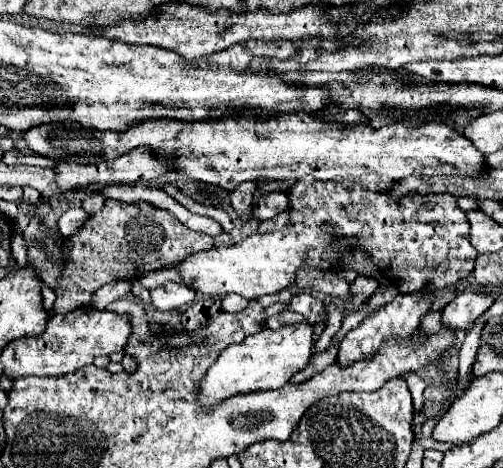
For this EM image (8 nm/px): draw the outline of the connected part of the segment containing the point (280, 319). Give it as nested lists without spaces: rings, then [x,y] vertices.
[[[283,311],[283,313],[277,313],[277,315],[269,317],[269,319],[267,319],[267,325],[269,325],[271,329],[279,329],[279,327],[283,327],[283,325],[299,323],[299,321],[305,321],[299,313],[295,313],[295,311]]]

